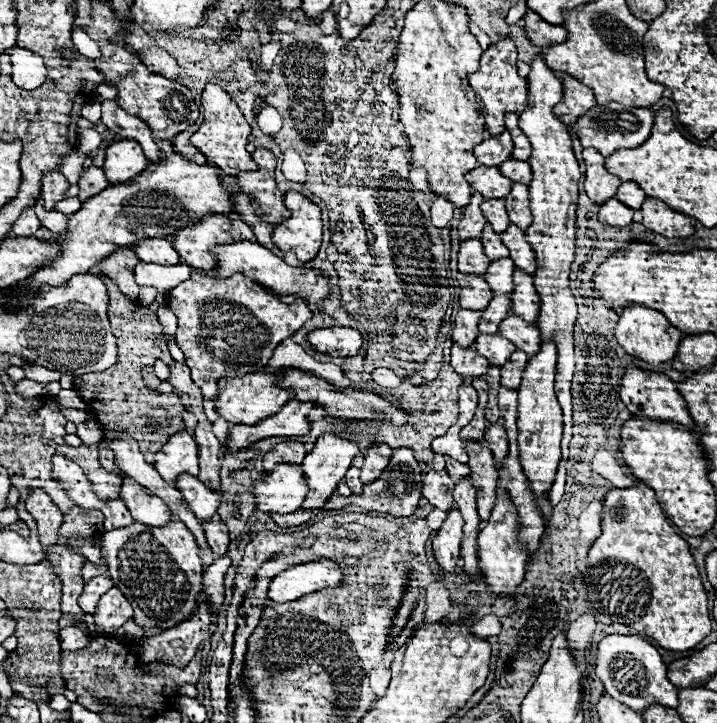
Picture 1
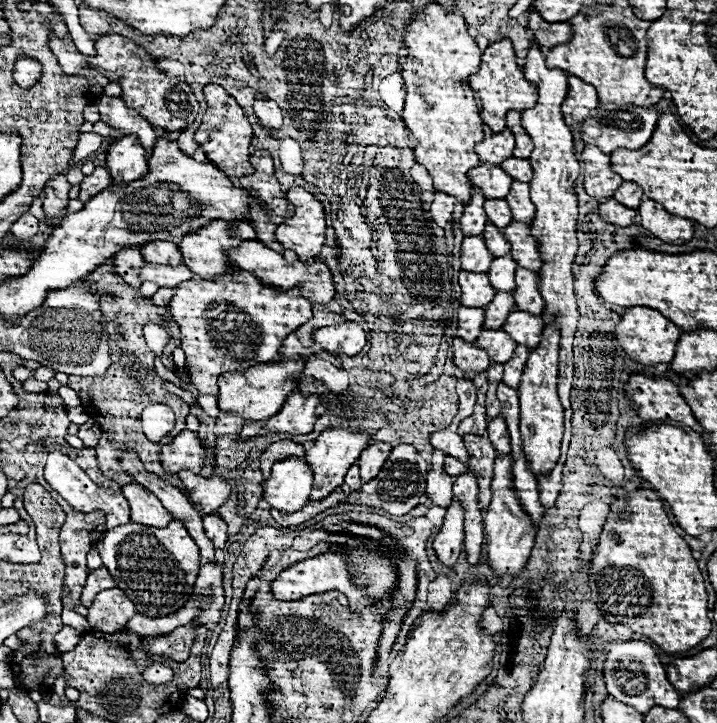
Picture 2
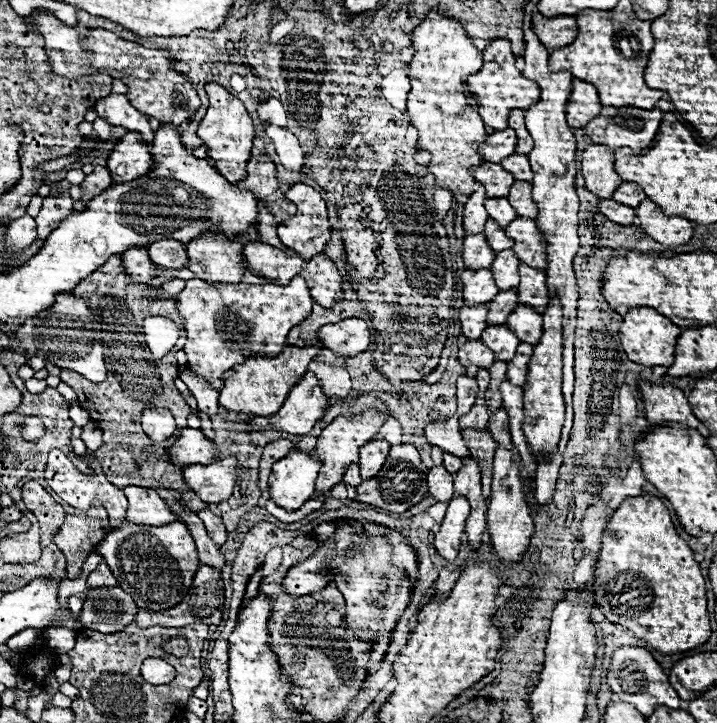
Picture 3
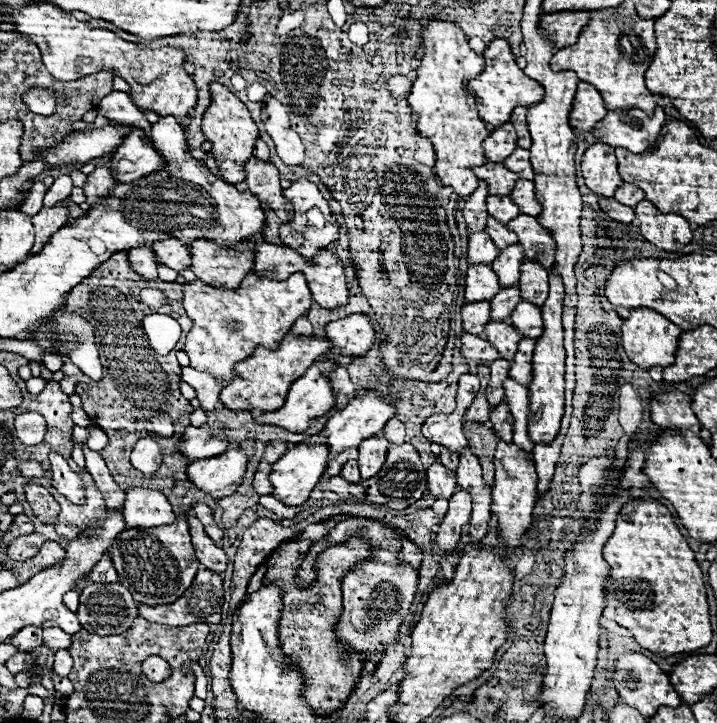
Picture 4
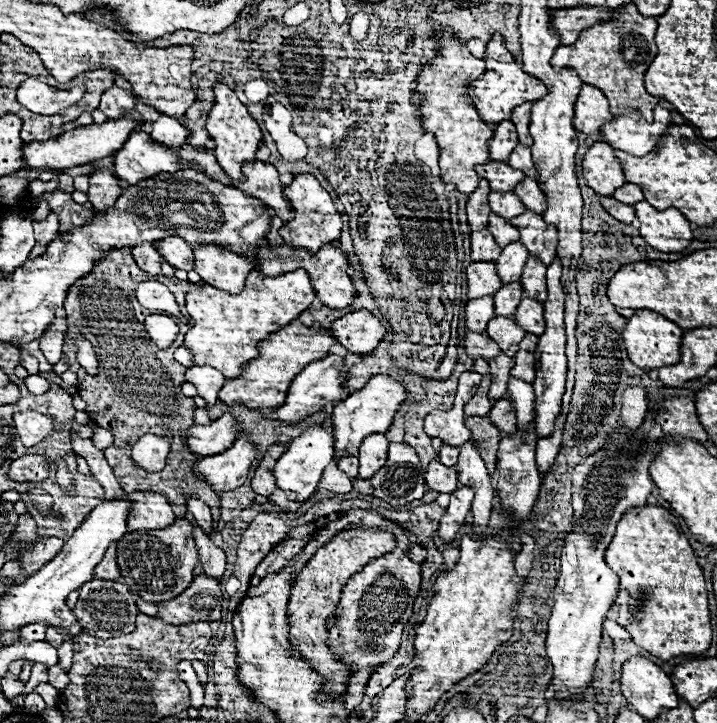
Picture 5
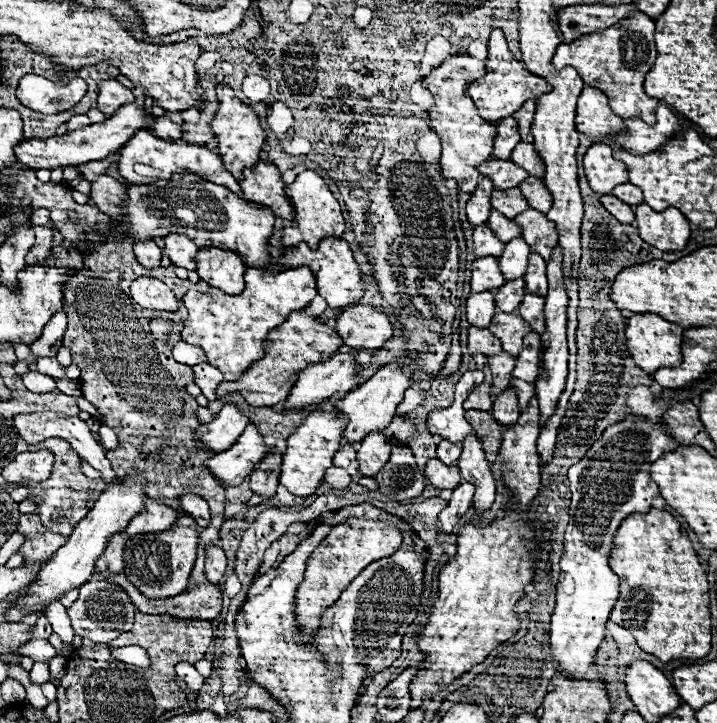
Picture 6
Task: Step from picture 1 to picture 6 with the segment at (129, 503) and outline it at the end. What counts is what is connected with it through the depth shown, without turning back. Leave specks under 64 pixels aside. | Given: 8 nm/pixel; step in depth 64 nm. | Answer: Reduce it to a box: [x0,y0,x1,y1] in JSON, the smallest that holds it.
[126,498,178,536]

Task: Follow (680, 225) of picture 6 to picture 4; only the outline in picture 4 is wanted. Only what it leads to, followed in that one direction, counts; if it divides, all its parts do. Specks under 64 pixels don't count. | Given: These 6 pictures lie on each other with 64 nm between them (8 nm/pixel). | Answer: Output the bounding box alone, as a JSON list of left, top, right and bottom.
[634,200,692,252]

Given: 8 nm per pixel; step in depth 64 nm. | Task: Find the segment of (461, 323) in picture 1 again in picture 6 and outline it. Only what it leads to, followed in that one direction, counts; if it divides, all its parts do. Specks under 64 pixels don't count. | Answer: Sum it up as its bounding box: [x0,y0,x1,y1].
[466,292,496,328]

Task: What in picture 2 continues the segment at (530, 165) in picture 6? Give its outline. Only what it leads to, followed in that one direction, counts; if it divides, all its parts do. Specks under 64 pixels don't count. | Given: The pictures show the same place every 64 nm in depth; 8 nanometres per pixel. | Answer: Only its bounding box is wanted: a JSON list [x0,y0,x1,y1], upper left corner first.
[500,158,532,182]

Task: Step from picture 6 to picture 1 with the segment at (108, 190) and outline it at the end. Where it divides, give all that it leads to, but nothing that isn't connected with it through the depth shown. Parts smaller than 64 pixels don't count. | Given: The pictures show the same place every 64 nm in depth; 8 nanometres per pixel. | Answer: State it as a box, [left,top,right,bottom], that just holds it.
[78,166,108,200]

